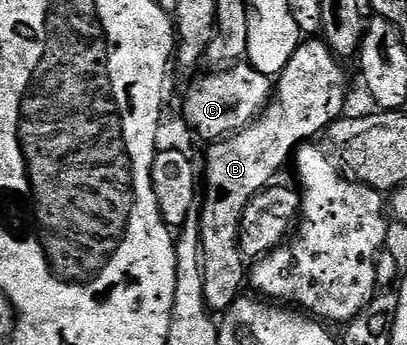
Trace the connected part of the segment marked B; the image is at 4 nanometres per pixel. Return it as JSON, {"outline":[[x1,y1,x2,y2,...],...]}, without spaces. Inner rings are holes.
{"outline":[[308,38,296,47,290,62,281,70,274,84,274,95,259,118,240,132,225,136,211,145,208,161,202,166,202,207,198,212,200,222,200,255,204,266,204,293,209,309,223,314,232,303,241,299,240,287,246,284,246,260,240,254,240,219,246,206,256,193,273,183,272,175,293,159,301,144,317,139,316,135,327,130,335,120,345,115,344,103,348,100,348,76,337,56,320,38]]}

